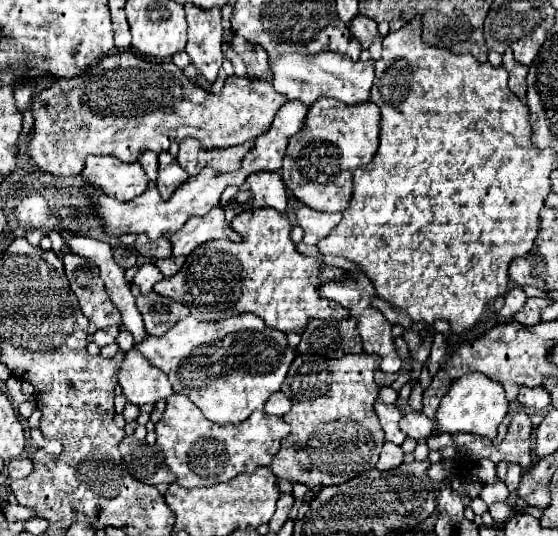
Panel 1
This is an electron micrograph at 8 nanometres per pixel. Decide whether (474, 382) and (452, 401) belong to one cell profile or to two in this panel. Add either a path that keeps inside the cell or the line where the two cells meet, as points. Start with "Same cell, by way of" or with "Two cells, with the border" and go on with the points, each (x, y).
Same cell, by way of (462, 391)

